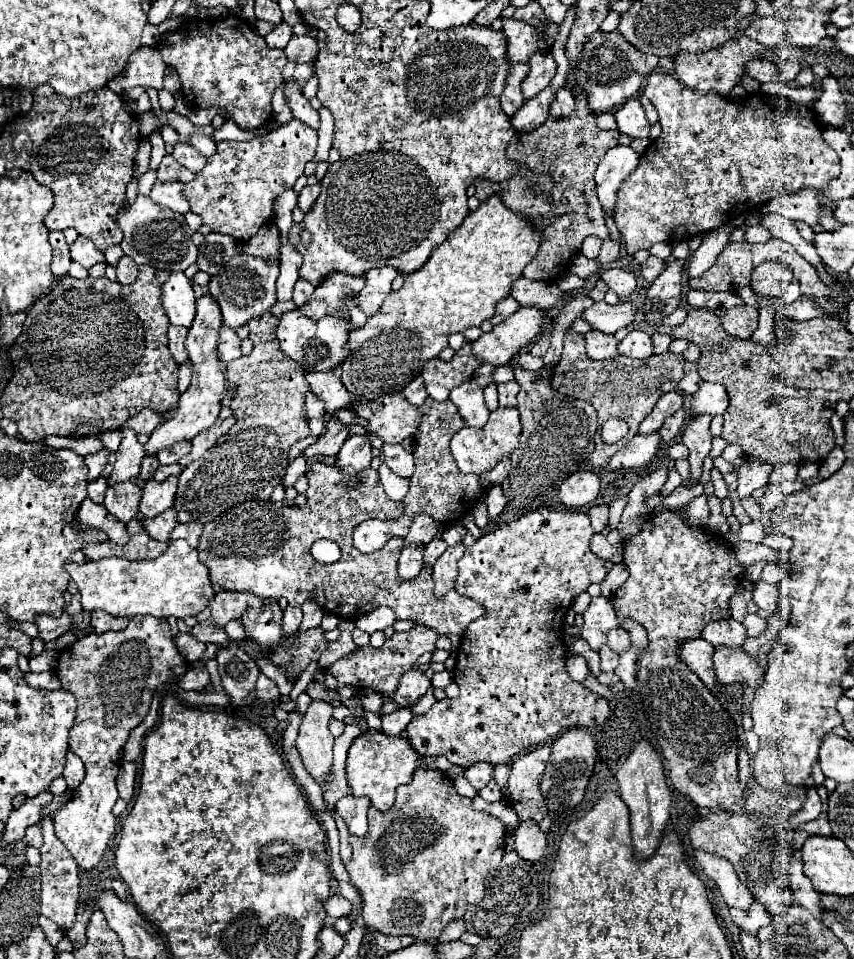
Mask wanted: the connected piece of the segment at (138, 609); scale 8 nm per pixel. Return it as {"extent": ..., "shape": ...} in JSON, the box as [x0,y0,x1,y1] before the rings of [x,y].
{"extent":[67,540,217,618],"shape":[[[173,540],[167,552],[155,560],[125,560],[125,558],[105,558],[99,562],[67,564],[71,580],[77,584],[81,594],[81,604],[85,610],[105,610],[113,616],[137,616],[151,614],[157,618],[187,618],[197,616],[209,606],[209,600],[217,594],[211,586],[209,570],[197,558],[197,550],[185,540]]]}

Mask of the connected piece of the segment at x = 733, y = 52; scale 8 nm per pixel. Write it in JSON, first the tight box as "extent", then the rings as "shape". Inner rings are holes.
{"extent":[673,36,767,96],"shape":[[[739,36],[733,38],[729,42],[725,42],[721,48],[713,48],[707,52],[677,52],[673,56],[675,62],[675,72],[677,72],[677,80],[683,82],[687,88],[691,90],[699,90],[699,92],[717,92],[721,96],[727,96],[731,92],[733,86],[737,86],[741,82],[741,78],[747,74],[745,66],[749,60],[753,58],[761,58],[767,52],[767,48],[755,40],[749,40],[747,36]]]}

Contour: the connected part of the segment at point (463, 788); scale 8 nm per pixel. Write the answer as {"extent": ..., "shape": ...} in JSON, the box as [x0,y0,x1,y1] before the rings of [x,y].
{"extent":[447,774,476,798],"shape":[[[447,774],[450,780],[453,782],[457,792],[462,796],[473,798],[476,796],[476,790],[471,786],[468,780],[464,776]]]}

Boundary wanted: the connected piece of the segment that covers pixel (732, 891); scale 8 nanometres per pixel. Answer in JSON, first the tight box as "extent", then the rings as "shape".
{"extent":[695,850,753,910],"shape":[[[695,850],[695,860],[701,864],[705,874],[715,880],[727,906],[741,908],[741,910],[749,908],[749,904],[753,900],[751,890],[739,880],[731,862],[727,862],[723,856],[715,856],[705,850]]]}

